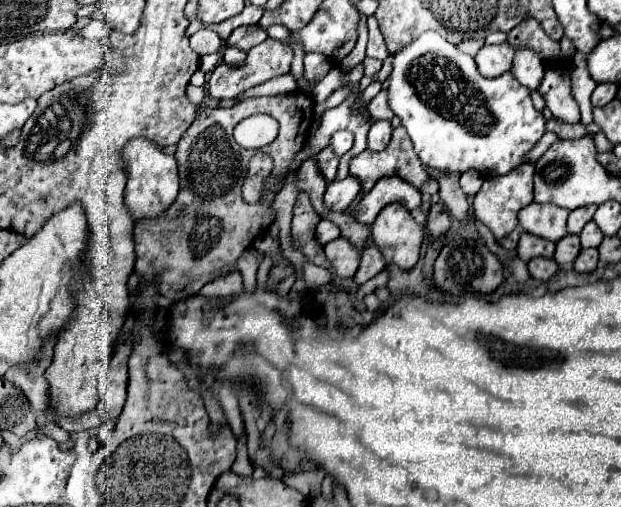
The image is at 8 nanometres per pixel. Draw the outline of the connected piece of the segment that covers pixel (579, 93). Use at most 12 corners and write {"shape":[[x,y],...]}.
{"shape":[[575,56],[571,70],[573,98],[583,124],[591,124],[589,96],[597,88],[583,56]]}

